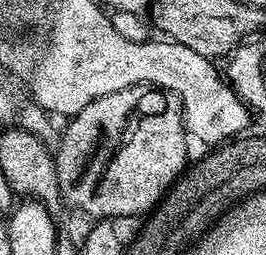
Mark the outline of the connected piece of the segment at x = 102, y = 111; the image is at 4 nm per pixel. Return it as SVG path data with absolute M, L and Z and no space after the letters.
M132 88L101 96L88 103L65 124L67 127L61 132L59 149L54 153L58 190L65 206L72 208L75 203L82 203L86 195L90 195L90 189L100 173L100 167L116 141L118 125L136 97L138 91Z

